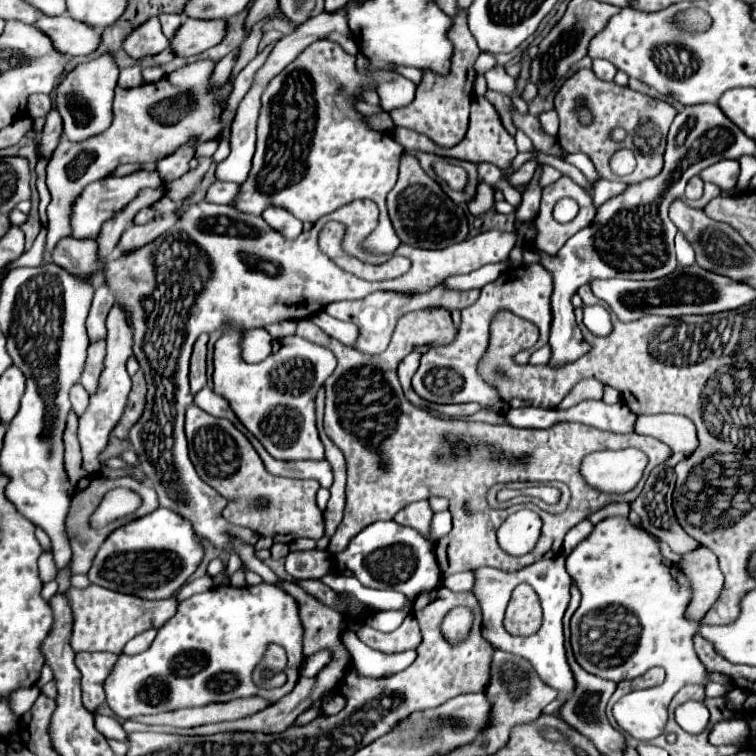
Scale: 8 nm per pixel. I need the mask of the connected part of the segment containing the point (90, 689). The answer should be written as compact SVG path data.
M79 652L75 656L75 666L81 672L81 690L83 706L89 712L95 712L101 702L105 702L103 684L111 674L111 668L117 662L117 654L111 652Z

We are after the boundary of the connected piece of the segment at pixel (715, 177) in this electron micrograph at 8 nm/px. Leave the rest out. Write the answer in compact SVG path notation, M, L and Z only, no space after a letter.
M723 160L717 162L709 168L705 168L699 174L705 182L713 182L717 184L721 190L729 190L737 186L737 178L739 178L739 162L737 160Z

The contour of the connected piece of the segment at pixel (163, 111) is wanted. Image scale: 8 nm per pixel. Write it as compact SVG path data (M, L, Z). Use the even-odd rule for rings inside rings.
M197 60L179 68L177 72L167 74L159 82L141 84L137 88L117 88L113 102L113 122L105 132L79 144L69 144L67 138L59 140L47 164L47 188L51 192L51 202L47 206L49 222L43 256L45 260L51 260L55 244L71 234L71 204L87 184L109 176L119 164L125 162L157 162L193 136L197 136L199 142L219 138L219 116L225 108L225 100L229 98L231 84L227 82L221 90L209 92L207 82L213 66L215 64L211 60ZM217 100L221 100L221 104L215 104Z

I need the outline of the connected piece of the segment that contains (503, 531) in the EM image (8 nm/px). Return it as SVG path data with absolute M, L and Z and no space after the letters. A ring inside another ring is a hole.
M531 510L511 514L497 530L499 546L511 556L523 556L533 550L541 532L541 518Z

